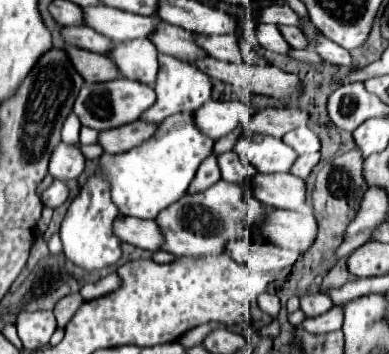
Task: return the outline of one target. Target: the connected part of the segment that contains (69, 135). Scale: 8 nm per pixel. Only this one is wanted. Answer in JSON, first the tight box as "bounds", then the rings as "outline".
{"bounds":[62,113,80,145],"outline":[[[72,113],[68,115],[64,127],[62,127],[62,141],[68,145],[76,145],[78,143],[78,131],[80,131],[80,121],[78,117]]]}

